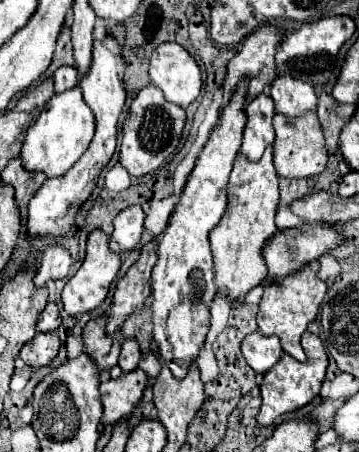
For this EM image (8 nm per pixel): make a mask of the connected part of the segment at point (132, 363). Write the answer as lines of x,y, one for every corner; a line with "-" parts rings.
123,340
121,344
121,354
119,354
119,366
123,370
123,374
131,372
137,368
141,360
141,352
139,352
139,346
135,340

